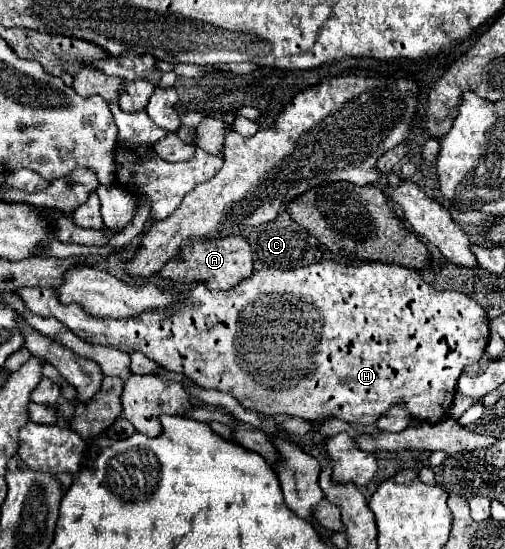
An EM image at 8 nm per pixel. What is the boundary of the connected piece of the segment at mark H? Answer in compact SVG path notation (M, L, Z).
M314 240L314 262L310 266L302 266L302 268L294 268L294 270L274 270L274 268L264 268L264 270L256 270L252 276L244 278L236 288L226 290L226 292L214 292L208 290L204 284L198 284L194 288L188 290L184 302L176 304L172 310L160 310L160 312L146 312L134 318L100 318L100 316L92 316L88 314L82 306L72 304L62 304L56 296L56 290L52 288L20 288L16 292L20 296L20 300L24 302L24 306L28 310L32 310L32 314L38 316L54 316L56 320L60 320L62 324L66 324L76 336L80 336L82 340L90 342L90 344L102 344L102 346L112 346L124 352L142 352L144 356L148 356L150 360L158 362L164 370L170 372L178 372L184 374L186 378L190 378L194 384L202 386L202 388L214 388L220 392L228 392L232 394L244 408L262 412L262 414L288 414L288 416L298 416L304 420L312 420L312 422L320 422L328 416L340 418L344 422L356 422L356 424L372 424L376 422L392 404L404 402L408 412L416 418L422 418L430 424L440 422L444 416L448 416L454 394L456 394L456 380L460 376L460 372L466 366L476 364L482 354L484 348L488 344L488 316L486 310L472 300L470 296L462 294L462 292L454 292L454 290L434 290L430 284L426 284L422 280L422 276L416 270L410 268L394 268L394 270L376 270L376 262L346 262L342 260L338 254L332 254L332 250L326 250L326 246L320 246L320 242Z

